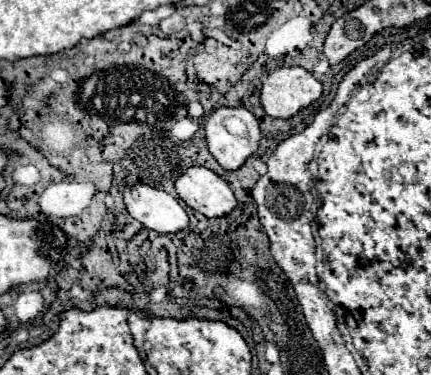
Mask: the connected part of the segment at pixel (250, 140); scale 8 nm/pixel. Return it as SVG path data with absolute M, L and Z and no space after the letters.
M242 106L238 108L218 108L214 110L206 120L206 142L210 148L210 154L218 160L218 164L224 170L238 170L256 150L262 138L262 132L258 128L258 120L254 114Z

